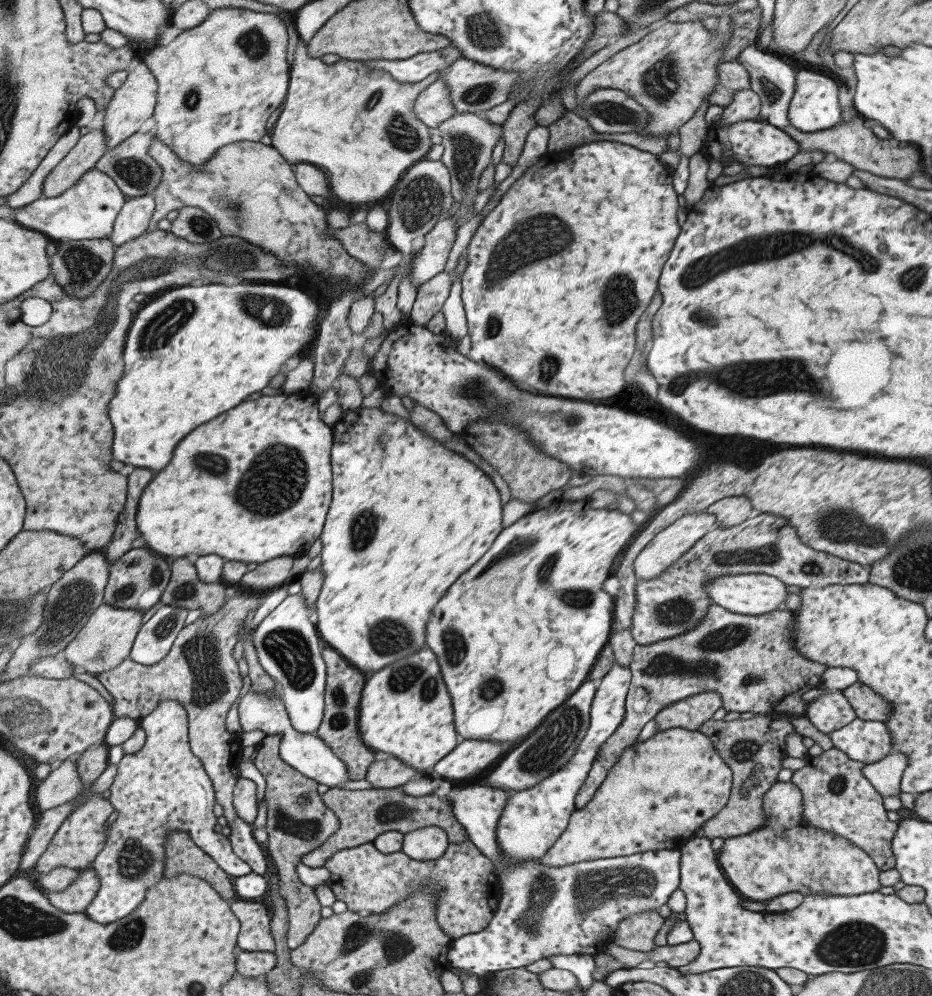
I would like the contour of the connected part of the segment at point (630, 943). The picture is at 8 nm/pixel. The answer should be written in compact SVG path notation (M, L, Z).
M644 911L636 915L629 915L624 921L618 923L613 942L616 946L628 948L628 950L640 950L651 953L656 944L654 937L665 923L656 911Z

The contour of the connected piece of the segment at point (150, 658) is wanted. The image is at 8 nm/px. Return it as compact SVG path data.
M162 605L140 627L129 658L144 666L160 662L172 649L178 633L185 627L188 610Z

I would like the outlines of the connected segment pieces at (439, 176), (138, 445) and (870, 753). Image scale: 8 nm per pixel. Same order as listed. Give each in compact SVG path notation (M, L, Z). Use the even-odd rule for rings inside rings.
M423 159L412 165L392 190L387 213L389 225L386 230L386 240L407 256L412 252L412 240L432 230L432 227L442 219L442 214L446 214L454 202L450 173L441 160L434 162Z
M220 283L193 284L192 286L176 287L169 291L162 292L159 296L151 299L147 304L135 310L136 318L132 318L125 349L123 352L124 371L122 379L116 385L116 397L108 403L108 414L112 421L114 439L112 442L112 456L114 459L124 462L128 469L144 467L150 469L154 474L160 472L173 457L174 449L192 430L198 426L206 424L216 418L219 414L226 412L245 402L251 394L260 392L266 388L272 378L280 372L280 368L294 356L304 356L305 350L313 344L319 329L318 304L314 302L303 291L289 286L278 286L279 283L271 283L270 286L246 286L246 284L236 284L236 286L226 286ZM278 306L288 308L288 318L286 314L280 316L276 314Z
M856 717L850 724L827 734L834 747L845 752L852 760L872 764L893 752L893 742L885 723Z

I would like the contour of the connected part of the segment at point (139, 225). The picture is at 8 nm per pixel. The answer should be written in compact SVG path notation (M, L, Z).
M153 193L128 198L116 217L113 233L109 238L115 246L138 238L149 227L154 211Z

